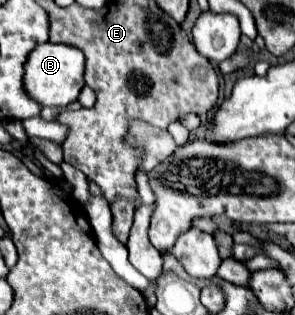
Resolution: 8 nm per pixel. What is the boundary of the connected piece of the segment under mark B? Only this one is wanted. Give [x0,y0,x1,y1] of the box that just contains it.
[24,44,84,106]

